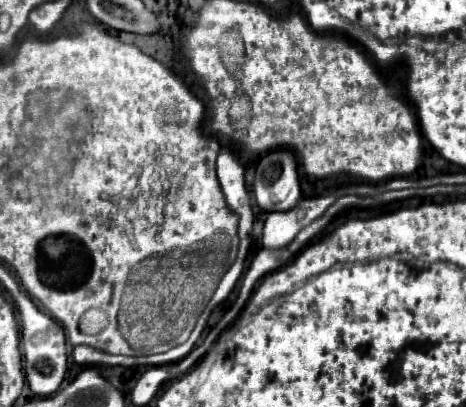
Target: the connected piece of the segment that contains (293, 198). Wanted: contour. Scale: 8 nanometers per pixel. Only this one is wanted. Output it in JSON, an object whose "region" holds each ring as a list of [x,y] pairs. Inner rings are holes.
{"region":[[[268,152],[260,158],[254,198],[264,212],[288,212],[300,200],[300,180],[292,152]]]}

